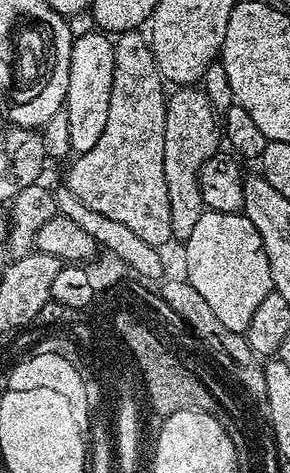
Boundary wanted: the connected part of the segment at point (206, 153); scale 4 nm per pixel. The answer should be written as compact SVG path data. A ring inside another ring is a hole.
M180 86L167 97L166 130L164 131L164 157L166 170L166 194L170 194L170 226L173 237L183 242L190 238L190 230L202 218L205 206L198 178L202 166L222 148L222 124L218 113L212 108L210 98L200 86Z

